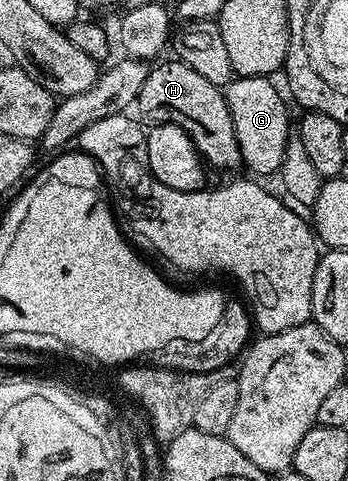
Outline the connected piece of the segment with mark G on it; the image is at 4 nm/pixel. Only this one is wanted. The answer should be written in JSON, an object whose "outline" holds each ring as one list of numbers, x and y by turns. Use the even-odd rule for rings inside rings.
{"outline":[[267,77,235,78,226,87,226,101,236,127,243,164,260,175,279,172,290,138,289,108,278,96,272,81]]}

